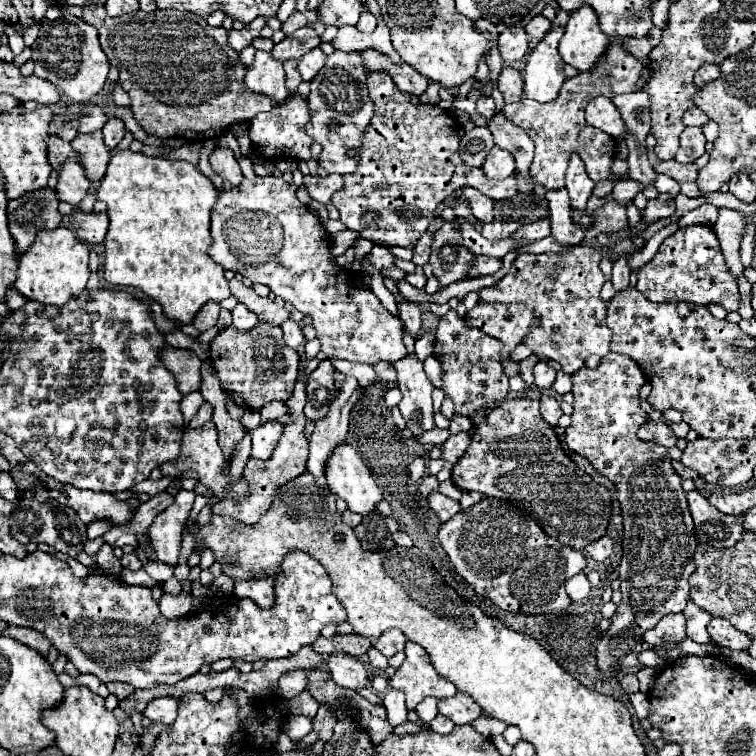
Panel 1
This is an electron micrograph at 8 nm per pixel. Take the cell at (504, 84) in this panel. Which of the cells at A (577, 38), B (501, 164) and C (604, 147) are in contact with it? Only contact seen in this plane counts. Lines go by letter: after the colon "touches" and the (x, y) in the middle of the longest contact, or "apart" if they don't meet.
A: apart
B: apart
C: touches (516, 101)

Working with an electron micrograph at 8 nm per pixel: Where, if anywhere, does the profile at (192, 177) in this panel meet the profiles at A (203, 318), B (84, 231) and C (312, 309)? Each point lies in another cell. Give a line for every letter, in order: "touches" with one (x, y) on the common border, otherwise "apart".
A: touches (203, 305)
B: touches (107, 228)
C: touches (211, 235)

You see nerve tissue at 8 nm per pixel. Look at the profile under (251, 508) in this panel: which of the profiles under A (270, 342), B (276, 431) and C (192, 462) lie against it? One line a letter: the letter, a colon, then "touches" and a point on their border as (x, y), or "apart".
A: touches (297, 378)
B: touches (273, 450)
C: touches (248, 493)

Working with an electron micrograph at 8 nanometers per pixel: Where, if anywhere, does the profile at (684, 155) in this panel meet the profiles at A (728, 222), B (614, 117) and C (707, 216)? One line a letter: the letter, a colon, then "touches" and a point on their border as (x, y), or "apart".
A: apart
B: apart
C: apart

